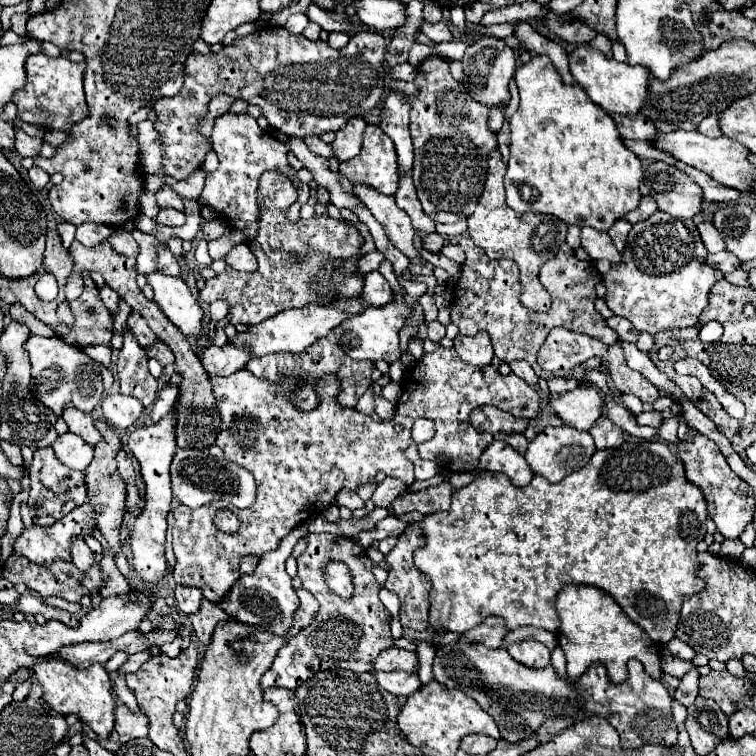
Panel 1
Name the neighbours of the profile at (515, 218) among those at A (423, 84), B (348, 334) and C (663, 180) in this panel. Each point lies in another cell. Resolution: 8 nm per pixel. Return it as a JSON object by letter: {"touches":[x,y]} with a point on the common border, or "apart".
{"A":{"touches":[484,183]},"B":"apart","C":"apart"}

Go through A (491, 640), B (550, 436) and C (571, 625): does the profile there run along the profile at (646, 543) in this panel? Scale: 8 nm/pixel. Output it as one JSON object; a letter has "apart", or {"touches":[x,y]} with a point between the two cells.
{"A":{"touches":[486,618]},"B":{"touches":[568,474]},"C":{"touches":[617,604]}}

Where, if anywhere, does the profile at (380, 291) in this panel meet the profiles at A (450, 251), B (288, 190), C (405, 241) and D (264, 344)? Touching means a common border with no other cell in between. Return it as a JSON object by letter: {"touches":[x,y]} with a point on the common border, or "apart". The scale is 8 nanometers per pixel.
{"A":"apart","B":{"touches":[362,285]},"C":"apart","D":{"touches":[364,301]}}

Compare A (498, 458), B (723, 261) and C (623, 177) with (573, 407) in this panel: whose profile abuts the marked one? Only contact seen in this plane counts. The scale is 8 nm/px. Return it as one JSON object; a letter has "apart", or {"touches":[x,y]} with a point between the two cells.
{"A":"apart","B":"apart","C":"apart"}

